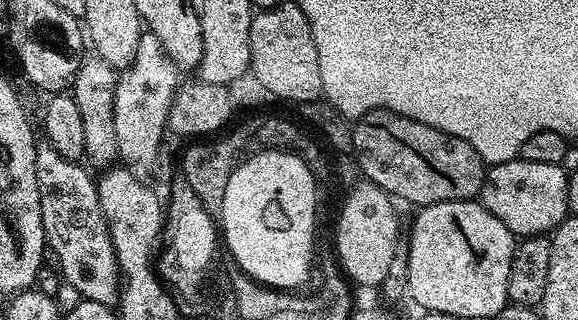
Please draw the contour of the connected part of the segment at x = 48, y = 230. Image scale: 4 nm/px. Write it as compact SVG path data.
M39 142L36 146L36 185L40 193L40 217L46 234L46 246L58 258L58 267L62 270L62 279L79 291L83 300L91 303L113 304L120 290L120 272L118 258L106 228L106 222L98 200L98 185L91 172L81 162L60 157L56 149L48 142Z

